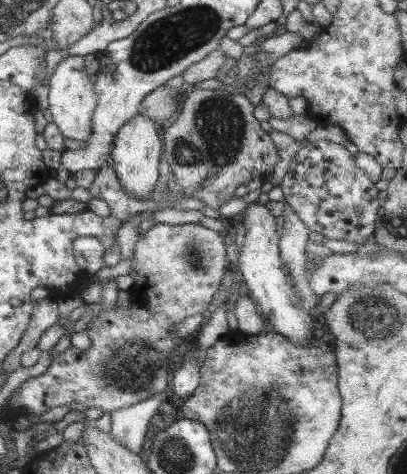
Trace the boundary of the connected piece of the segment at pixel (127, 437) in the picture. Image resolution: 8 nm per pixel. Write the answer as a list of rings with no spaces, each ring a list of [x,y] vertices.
[[[164,394],[151,396],[147,400],[119,408],[111,412],[111,433],[118,443],[140,455],[142,453],[149,422],[157,414],[159,405],[164,399]]]

